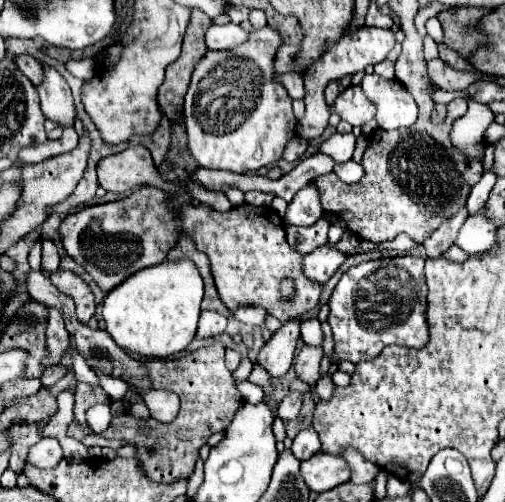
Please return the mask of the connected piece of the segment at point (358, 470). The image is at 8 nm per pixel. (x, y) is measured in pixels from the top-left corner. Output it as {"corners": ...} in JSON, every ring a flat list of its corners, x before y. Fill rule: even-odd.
{"corners":[[347,448,343,452,343,458,349,462,351,466,351,480,355,484,371,484,375,480,375,474,379,472,379,466,375,466,373,462,365,460,357,450]]}

